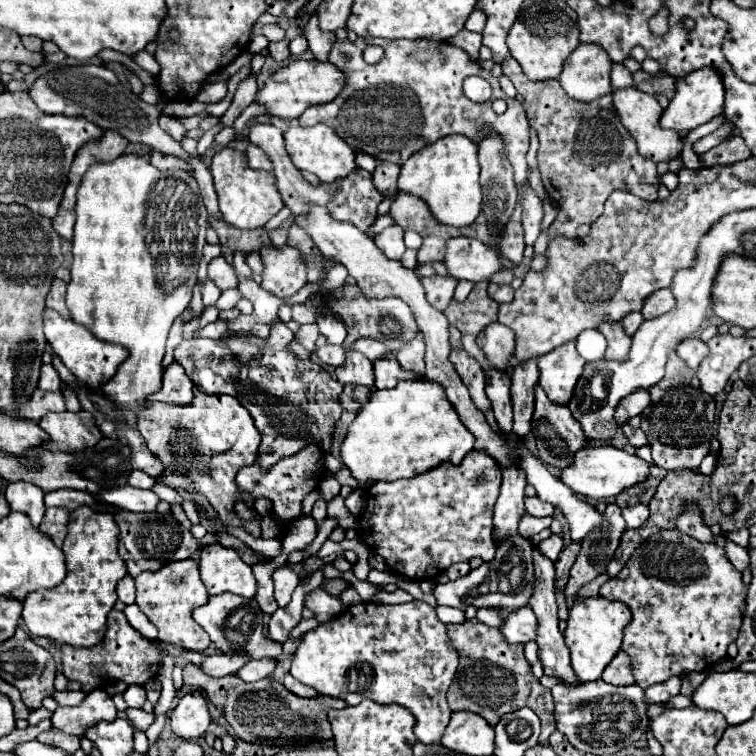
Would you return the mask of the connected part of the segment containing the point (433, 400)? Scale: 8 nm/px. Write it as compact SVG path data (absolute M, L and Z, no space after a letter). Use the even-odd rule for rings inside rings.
M421 378L401 382L391 390L371 390L369 402L349 424L341 458L359 486L371 486L377 480L411 478L443 462L459 464L473 450L473 442L473 434L461 424L445 390Z

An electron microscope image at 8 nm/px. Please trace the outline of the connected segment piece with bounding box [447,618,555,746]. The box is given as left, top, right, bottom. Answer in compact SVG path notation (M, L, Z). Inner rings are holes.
M477 618L465 620L461 624L449 624L447 636L453 648L459 654L459 670L449 686L447 702L453 712L467 710L483 716L489 726L495 726L501 716L515 712L523 706L529 706L541 718L541 744L549 744L549 736L555 732L553 718L553 698L551 690L543 688L541 682L533 676L531 664L525 660L523 644L505 642L499 628L489 628Z

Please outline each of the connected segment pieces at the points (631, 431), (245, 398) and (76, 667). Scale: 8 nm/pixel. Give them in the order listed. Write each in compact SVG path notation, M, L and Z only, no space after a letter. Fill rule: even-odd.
M623 424L621 430L625 432L625 436L627 436L627 440L629 440L631 446L639 448L639 446L645 446L645 444L647 444L647 438L645 438L645 434L643 434L641 428L633 428L633 426L629 426L629 424Z
M283 322L273 324L267 344L257 350L251 362L239 362L239 358L229 352L223 342L219 346L219 340L209 338L183 340L175 350L175 362L183 366L185 374L199 390L207 392L207 388L221 384L221 394L233 394L241 406L249 410L263 436L257 452L257 464L261 464L261 468L273 468L277 460L301 452L309 440L317 442L323 452L329 452L335 422L343 412L339 404L343 386L331 378L321 364L297 358L291 350L291 338L293 332ZM205 372L211 374L211 380L203 380Z
M111 610L107 616L107 632L101 644L93 648L75 648L69 644L61 646L61 666L65 678L69 682L79 682L85 694L95 688L101 688L109 680L123 680L125 684L145 684L157 674L165 656L167 654L159 650L159 642L151 642L139 632L135 632L129 626L125 614L117 610Z

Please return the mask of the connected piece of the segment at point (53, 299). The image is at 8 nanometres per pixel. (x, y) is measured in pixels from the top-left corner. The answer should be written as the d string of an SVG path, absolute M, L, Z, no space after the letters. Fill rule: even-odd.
M55 280L55 282L53 282L51 292L47 294L47 308L57 310L57 312L59 312L61 316L65 316L65 318L71 318L67 306L65 306L65 284L63 284L61 280Z

